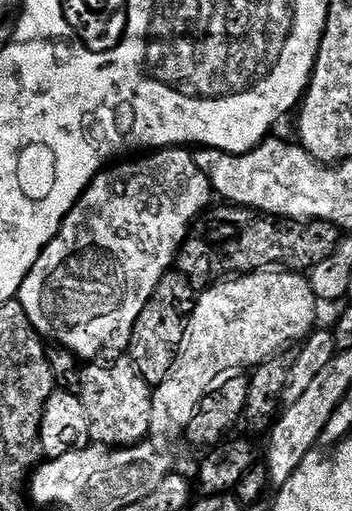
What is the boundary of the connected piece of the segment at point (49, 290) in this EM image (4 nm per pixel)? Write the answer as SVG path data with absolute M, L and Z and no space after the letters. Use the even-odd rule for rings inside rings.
M187 147L161 148L137 160L137 164L117 163L93 178L92 185L69 210L59 234L42 250L20 287L18 299L32 327L45 341L61 344L84 362L95 361L104 351L123 353L127 349L138 314L142 314L166 270L175 265L176 254L192 225L214 200L206 174L198 170L196 157ZM42 278L46 294L44 300L38 300Z

